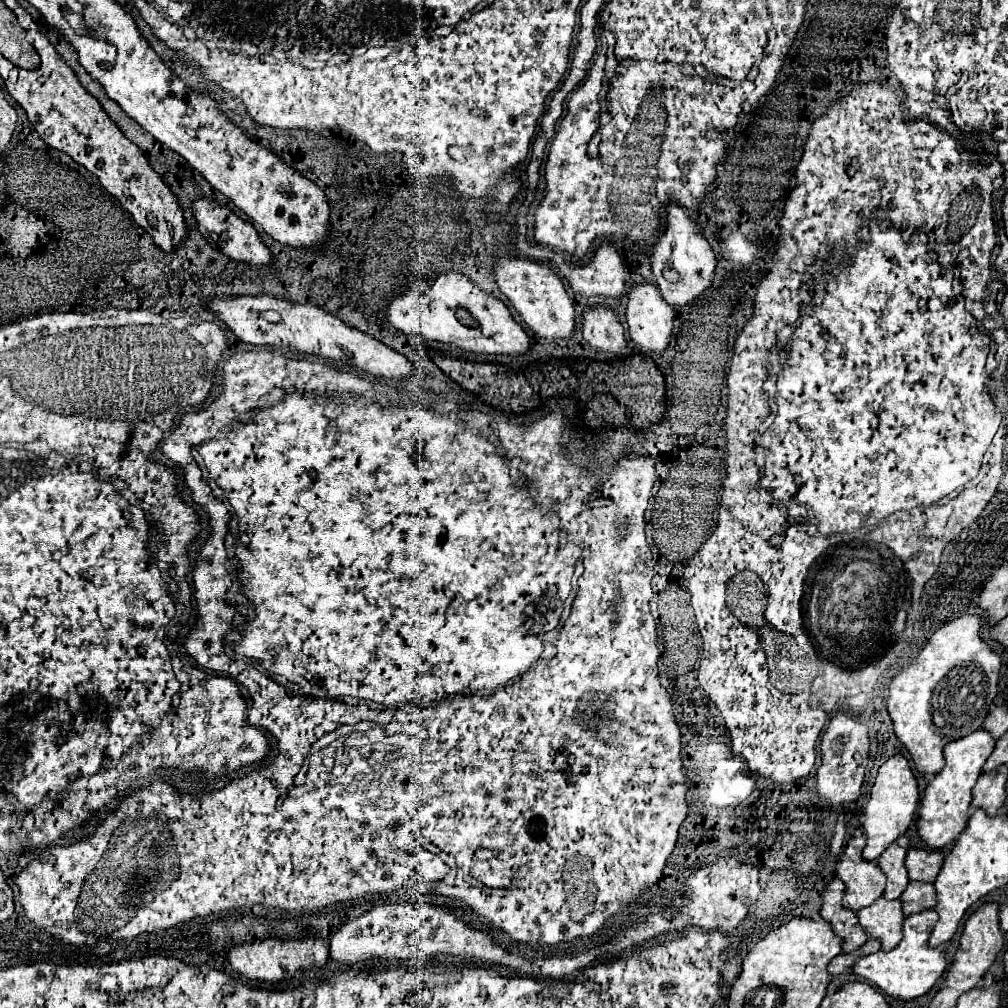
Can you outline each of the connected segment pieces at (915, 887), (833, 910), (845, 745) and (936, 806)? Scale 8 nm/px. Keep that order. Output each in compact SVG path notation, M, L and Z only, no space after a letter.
M911 881L905 889L905 893L901 895L903 907L905 907L905 915L917 913L919 909L929 909L935 907L937 903L937 891L933 883L923 883L923 881Z
M833 879L823 891L821 915L831 923L833 931L845 941L843 953L851 953L857 947L861 947L869 939L869 935L865 933L865 927L861 927L855 911L841 907L843 895L845 895L845 883L841 879Z
M837 715L831 719L821 737L821 767L817 771L817 795L829 805L853 803L861 795L861 783L868 765L870 737L867 725L849 717Z
M977 729L963 739L955 739L945 747L945 767L935 775L935 779L927 785L921 805L919 805L919 821L917 831L919 837L931 847L931 849L943 849L945 845L953 843L959 833L965 829L973 809L973 787L983 771L983 765L987 757L995 749L995 737L987 729Z

